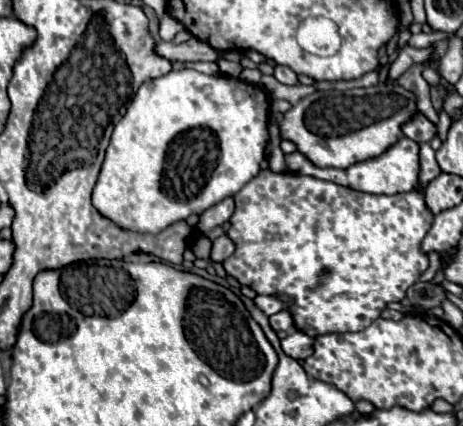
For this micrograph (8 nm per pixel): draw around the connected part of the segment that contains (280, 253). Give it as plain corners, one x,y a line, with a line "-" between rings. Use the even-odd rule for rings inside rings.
420,143
418,185
398,195
370,195
316,177
262,169
234,195
236,211
230,219
228,237
236,243
236,251
222,265
228,275
252,287
258,295
280,297
292,311
296,329
310,337
362,331
380,317
388,303
402,301
408,287
428,269
428,257
420,251
420,243
432,227
434,215
426,207
424,189
440,173
434,149
428,143

